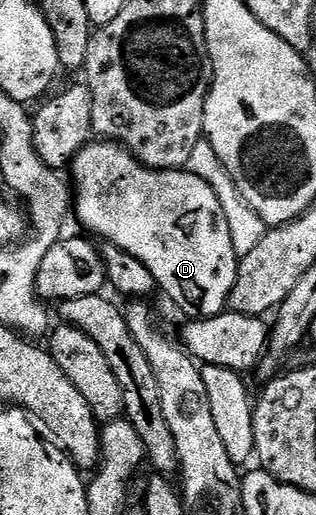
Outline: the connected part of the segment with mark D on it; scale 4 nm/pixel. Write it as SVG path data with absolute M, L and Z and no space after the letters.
M107 140L89 141L88 145L83 146L72 159L71 170L72 178L70 177L70 182L74 187L74 218L77 218L86 229L93 230L97 234L97 236L95 235L97 239L105 238L103 240L105 243L122 248L130 256L142 260L142 264L146 264L146 268L150 268L150 272L162 294L164 290L165 296L185 314L183 316L185 319L213 318L225 313L228 297L234 288L234 280L236 279L238 252L234 248L234 240L230 240L230 224L226 224L226 212L222 208L218 196L214 196L214 188L210 188L210 184L206 184L206 180L194 176L191 170L187 168L182 170L151 170L148 166L141 164L130 151L125 150L119 143Z

